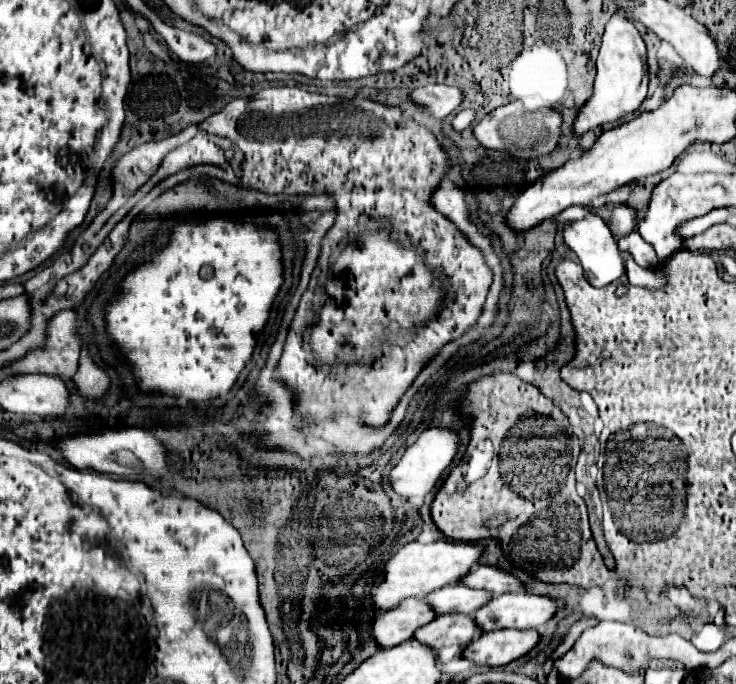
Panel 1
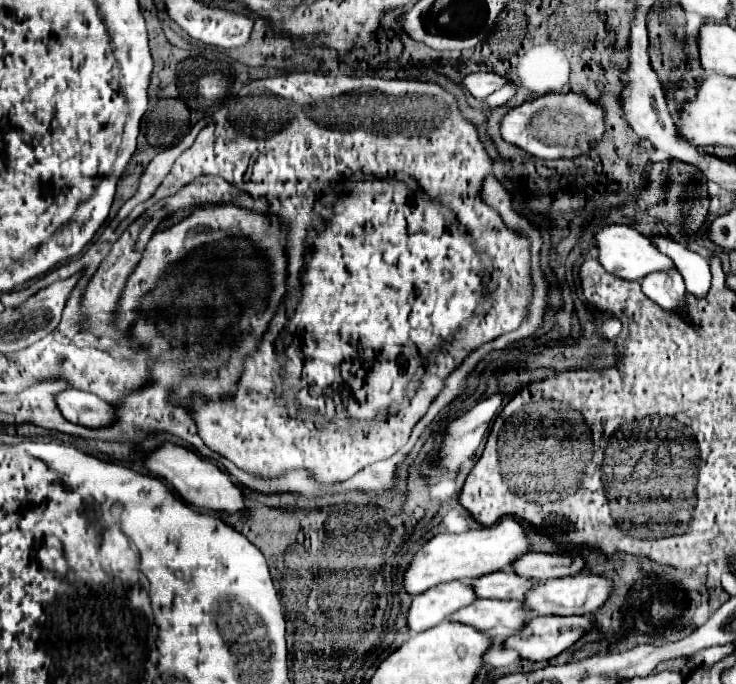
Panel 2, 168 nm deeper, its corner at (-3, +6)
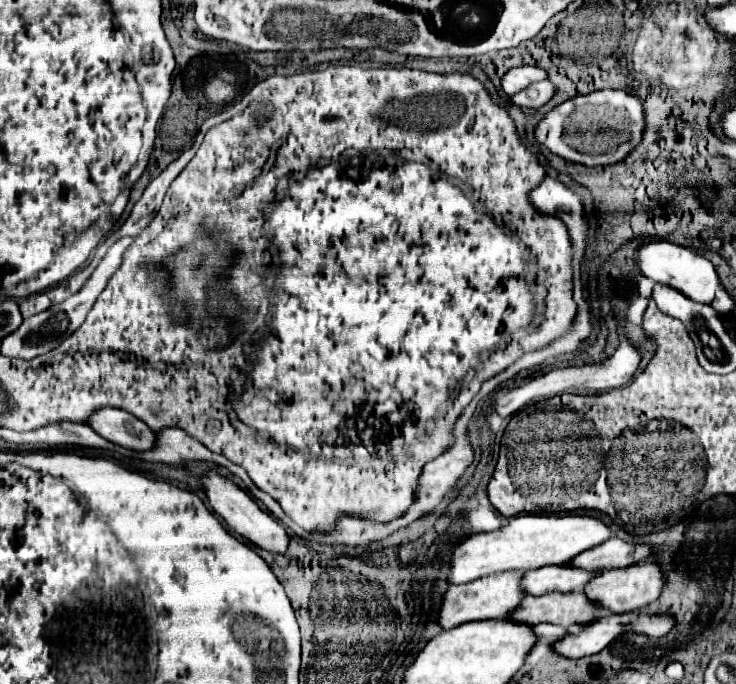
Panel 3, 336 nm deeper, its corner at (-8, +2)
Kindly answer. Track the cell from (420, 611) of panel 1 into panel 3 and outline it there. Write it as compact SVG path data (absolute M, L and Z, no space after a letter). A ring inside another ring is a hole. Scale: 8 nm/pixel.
M510 570L502 574L490 574L484 578L478 578L468 584L458 584L450 586L440 602L440 612L438 612L438 624L448 630L472 620L498 620L498 618L508 618L510 610L518 606L522 598L522 588L520 588L520 576L522 570Z

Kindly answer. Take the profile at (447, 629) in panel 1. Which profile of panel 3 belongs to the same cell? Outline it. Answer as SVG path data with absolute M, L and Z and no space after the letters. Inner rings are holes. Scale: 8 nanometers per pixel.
M544 594L544 596L524 596L520 606L510 612L510 618L518 624L536 626L540 622L556 624L566 630L584 626L596 616L596 606L586 602L584 594Z

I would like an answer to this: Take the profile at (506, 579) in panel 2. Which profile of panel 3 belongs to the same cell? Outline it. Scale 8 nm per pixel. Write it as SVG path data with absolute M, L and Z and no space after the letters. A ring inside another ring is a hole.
M566 564L542 566L522 576L522 590L530 596L542 596L548 592L576 592L594 576L596 572L584 572Z

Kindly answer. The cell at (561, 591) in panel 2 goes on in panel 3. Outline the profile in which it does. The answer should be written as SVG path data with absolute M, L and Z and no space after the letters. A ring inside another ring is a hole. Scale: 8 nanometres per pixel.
M634 564L628 568L620 570L608 570L604 574L594 576L584 588L582 594L588 598L590 604L600 606L606 612L614 614L624 614L624 612L634 612L638 608L648 606L654 602L664 588L664 572L658 564Z

